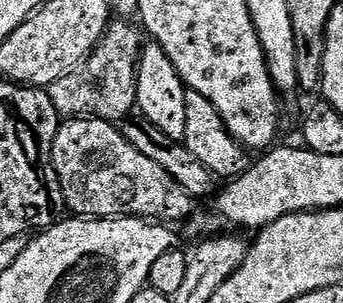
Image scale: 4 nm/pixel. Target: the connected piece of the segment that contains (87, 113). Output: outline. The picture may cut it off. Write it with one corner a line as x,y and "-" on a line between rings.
112,20
94,51
76,69
69,71
69,75
49,86
51,102
60,118
90,117
96,121
118,123
136,112
139,60
145,48
145,37
140,26
135,25

